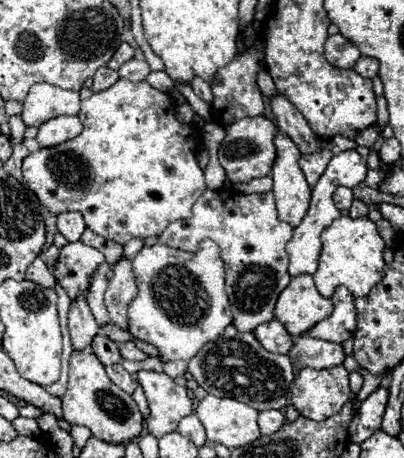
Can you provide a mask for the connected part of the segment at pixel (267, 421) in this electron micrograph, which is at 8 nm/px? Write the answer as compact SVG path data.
M272 409L272 411L262 411L262 413L258 415L258 427L260 427L262 435L272 435L272 433L276 433L276 431L284 425L284 421L286 421L284 413L282 413L282 411L276 411L276 409Z

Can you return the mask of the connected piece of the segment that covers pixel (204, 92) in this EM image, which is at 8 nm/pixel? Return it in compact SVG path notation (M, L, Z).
M194 77L194 79L190 81L190 87L194 89L194 93L196 93L198 97L202 97L202 99L208 101L208 103L212 103L212 89L210 89L210 83L208 83L208 81L204 81L202 77Z

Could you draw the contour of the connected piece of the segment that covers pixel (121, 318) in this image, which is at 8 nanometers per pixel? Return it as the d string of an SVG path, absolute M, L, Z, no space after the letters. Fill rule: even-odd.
M120 259L114 265L114 277L106 289L106 307L110 313L110 321L120 329L128 329L128 305L136 297L138 287L132 273L132 263L128 259Z

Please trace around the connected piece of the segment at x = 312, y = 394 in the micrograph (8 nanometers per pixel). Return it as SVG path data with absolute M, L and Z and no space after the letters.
M344 365L330 369L300 369L292 385L292 405L302 417L324 421L338 413L350 399L348 371Z

